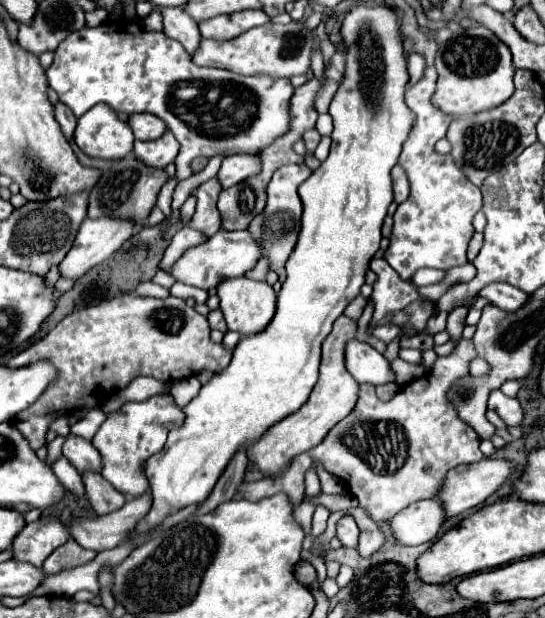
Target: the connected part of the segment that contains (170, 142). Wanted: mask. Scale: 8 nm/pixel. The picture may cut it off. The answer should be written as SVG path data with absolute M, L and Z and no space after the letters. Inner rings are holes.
M166 130L164 136L158 140L150 140L150 142L136 140L132 154L136 160L144 162L150 168L166 168L170 162L174 162L178 148L180 146L176 138L170 134L170 130Z

